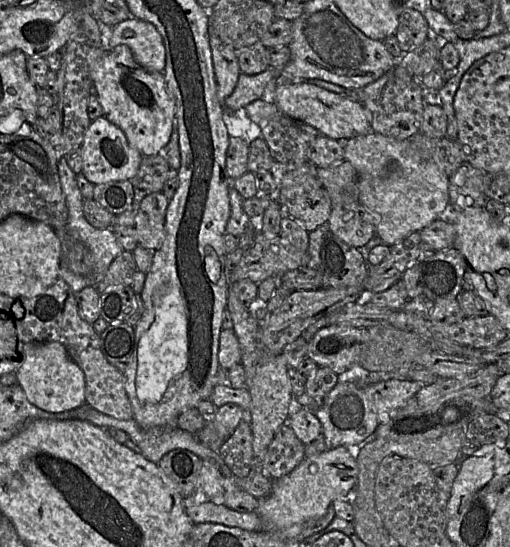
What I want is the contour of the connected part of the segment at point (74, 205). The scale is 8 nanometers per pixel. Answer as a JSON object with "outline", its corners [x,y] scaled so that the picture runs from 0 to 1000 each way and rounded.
{"outline":[[[124,287],[114,294],[114,314],[116,314],[116,324],[118,324],[118,335],[122,342],[122,349],[129,366],[129,373],[133,378],[133,410],[131,410],[131,426],[135,426],[145,437],[153,439],[159,442],[176,461],[180,468],[180,477],[182,477],[182,494],[180,497],[171,503],[171,505],[161,505],[143,499],[137,495],[129,486],[122,484],[120,477],[120,486],[118,486],[118,497],[116,497],[116,508],[122,510],[145,536],[151,536],[159,532],[163,527],[171,523],[186,523],[202,510],[206,499],[210,497],[214,486],[222,479],[222,475],[243,459],[243,455],[237,452],[233,442],[227,437],[227,431],[222,424],[220,419],[192,419],[182,415],[167,399],[165,388],[163,388],[163,367],[165,362],[159,356],[153,333],[151,333],[151,318],[147,318],[137,305],[131,300],[129,289]]]}

